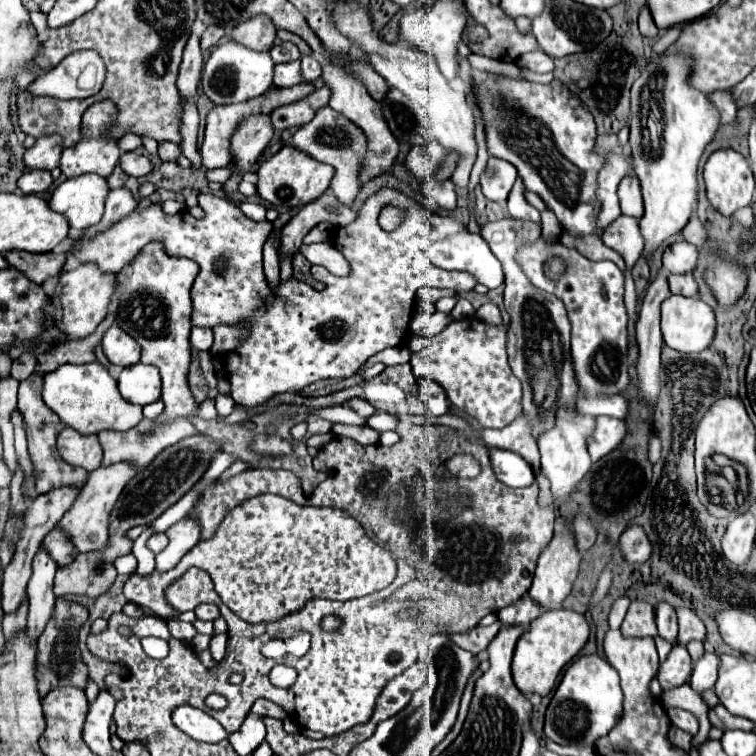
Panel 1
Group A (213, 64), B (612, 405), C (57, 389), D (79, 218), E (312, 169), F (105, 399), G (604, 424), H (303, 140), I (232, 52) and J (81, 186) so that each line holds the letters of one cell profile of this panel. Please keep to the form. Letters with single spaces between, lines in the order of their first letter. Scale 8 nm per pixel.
A I
B
C F
D J
E
G
H

